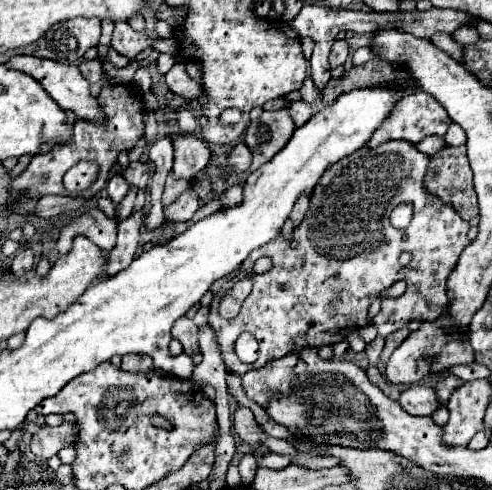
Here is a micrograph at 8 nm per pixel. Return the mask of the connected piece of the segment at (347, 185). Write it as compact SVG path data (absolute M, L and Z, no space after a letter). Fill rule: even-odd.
M393 140L385 142L373 150L361 148L349 154L347 158L341 158L333 166L325 170L317 186L311 194L311 206L301 224L293 230L293 242L285 242L283 236L275 242L269 242L249 254L249 258L243 262L243 266L237 272L237 278L251 276L253 278L253 290L249 298L243 302L243 308L235 320L225 320L219 316L217 306L221 292L213 296L211 312L209 312L209 326L215 330L215 340L221 346L223 362L229 372L235 372L243 376L249 370L257 370L265 366L269 360L283 358L291 352L301 352L303 348L319 348L325 344L337 344L347 338L351 330L363 328L367 324L369 306L379 298L379 294L387 288L391 288L395 282L403 280L407 284L407 290L399 298L381 298L381 310L373 318L373 326L379 330L379 336L389 336L393 330L407 326L413 320L437 320L445 308L447 308L447 278L451 270L455 268L459 254L469 244L467 232L469 222L461 220L461 216L455 210L449 210L449 206L441 206L433 194L427 194L423 186L425 170L429 156L421 154L413 144ZM397 204L411 204L413 206L413 220L405 230L397 230L389 224L389 214ZM407 250L413 254L413 260L407 266L399 264L399 254ZM263 258L271 258L271 270L265 274L253 274L253 264ZM247 330L251 332L259 342L259 358L253 364L243 364L233 354L233 346L237 336Z

